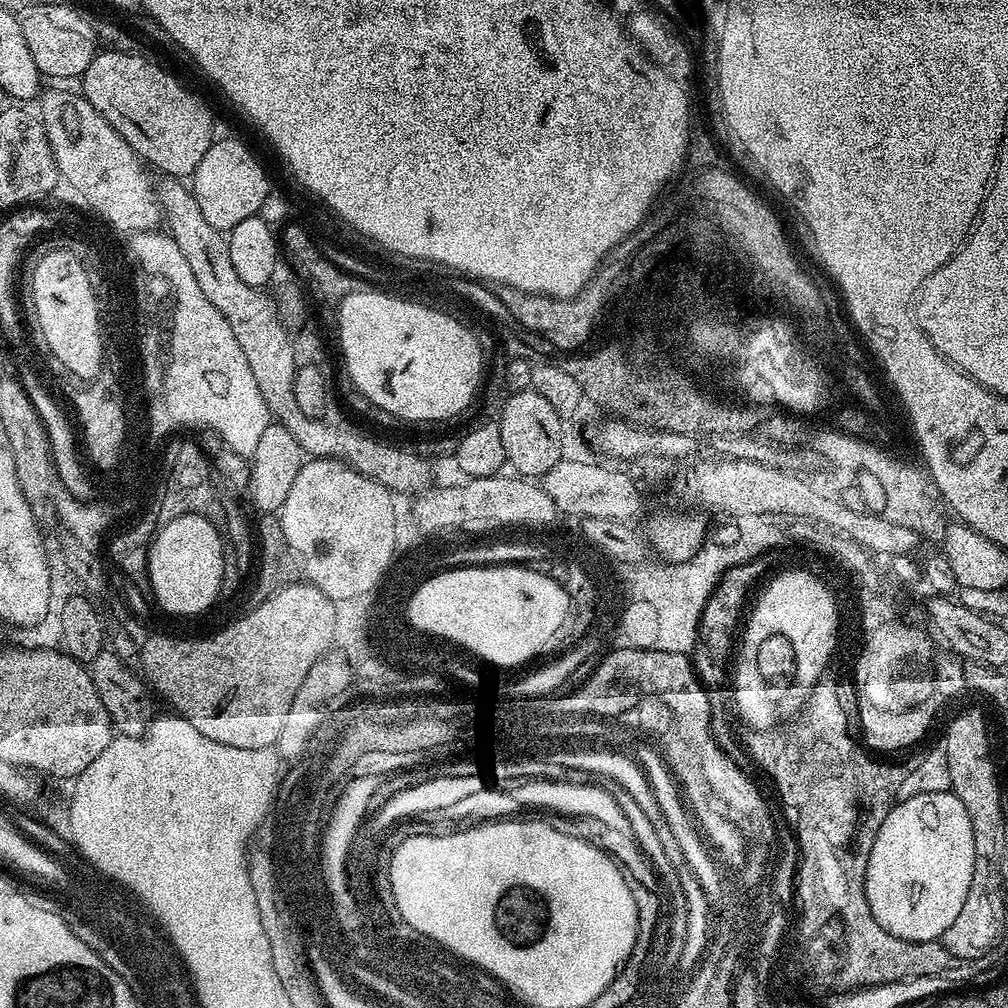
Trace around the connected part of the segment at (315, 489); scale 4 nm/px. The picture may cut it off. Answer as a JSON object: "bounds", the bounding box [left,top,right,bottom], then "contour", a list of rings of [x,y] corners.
{"bounds":[278,457,398,600],"contour":[[[313,457],[305,461],[278,515],[287,542],[302,559],[305,579],[331,600],[366,592],[376,582],[384,566],[395,559],[398,512],[394,508],[393,497],[383,491],[383,486],[376,480],[366,478],[343,460]]]}

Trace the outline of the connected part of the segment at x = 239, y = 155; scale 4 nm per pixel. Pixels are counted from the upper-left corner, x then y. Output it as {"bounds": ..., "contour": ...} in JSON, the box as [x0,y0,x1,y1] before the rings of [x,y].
{"bounds":[190,138,270,234],"contour":[[[240,138],[212,144],[206,150],[206,158],[198,162],[196,171],[190,177],[190,187],[202,215],[214,230],[225,234],[231,232],[238,222],[259,213],[262,202],[266,202],[270,191],[268,176],[260,160],[240,141]]]}

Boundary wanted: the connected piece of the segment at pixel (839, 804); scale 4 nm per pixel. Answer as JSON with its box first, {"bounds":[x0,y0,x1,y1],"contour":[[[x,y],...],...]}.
{"bounds":[742,670,909,994],"contour":[[[826,670],[820,675],[820,680],[812,687],[812,695],[809,696],[807,704],[795,718],[767,730],[748,730],[742,736],[743,744],[750,744],[752,752],[764,764],[767,771],[773,773],[779,781],[781,793],[784,797],[781,801],[782,808],[792,815],[794,826],[795,841],[799,845],[800,854],[798,860],[798,879],[795,886],[795,899],[804,907],[804,949],[807,951],[807,961],[810,962],[810,970],[817,978],[818,983],[829,986],[832,994],[847,994],[856,991],[857,988],[873,988],[879,984],[892,984],[895,980],[900,980],[900,941],[902,938],[894,938],[890,930],[882,930],[878,922],[874,922],[874,914],[870,914],[870,902],[866,900],[866,866],[870,862],[870,850],[874,846],[874,838],[878,838],[878,830],[886,818],[892,805],[897,803],[899,786],[909,772],[909,765],[906,764],[883,764],[880,760],[871,760],[869,749],[865,747],[859,739],[856,740],[848,733],[848,708],[844,705],[844,700],[840,697],[840,680]]]}

